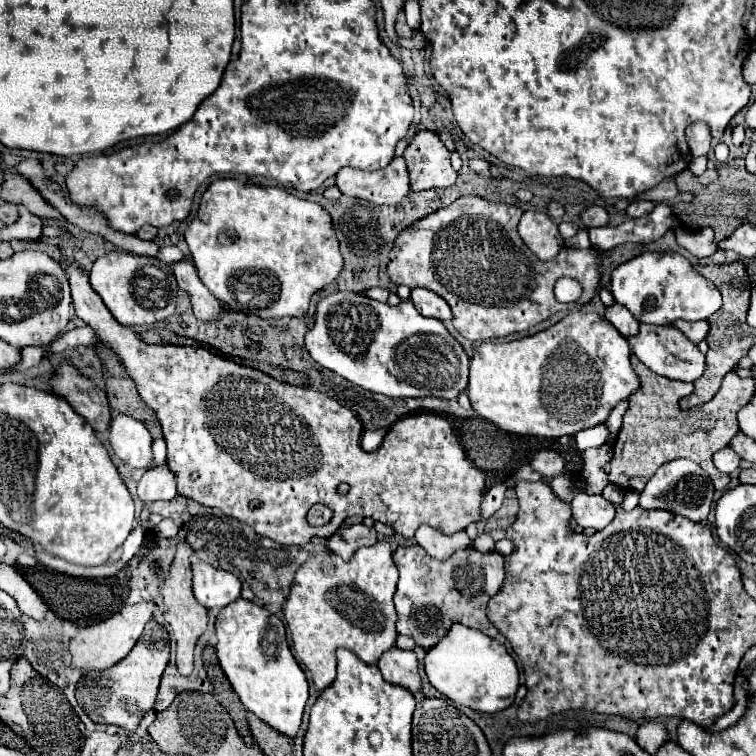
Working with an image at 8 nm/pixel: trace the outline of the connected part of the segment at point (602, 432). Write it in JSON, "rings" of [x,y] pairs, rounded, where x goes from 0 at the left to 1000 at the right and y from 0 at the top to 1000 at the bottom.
{"rings":[[[800,561],[795,563],[784,563],[782,569],[771,569],[761,577],[763,582],[763,595],[771,598],[776,593],[790,593],[790,590],[798,590],[800,582],[803,582],[803,566]]]}

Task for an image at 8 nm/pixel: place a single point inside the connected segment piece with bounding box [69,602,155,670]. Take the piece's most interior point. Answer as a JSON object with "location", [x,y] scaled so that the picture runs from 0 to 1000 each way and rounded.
{"location":[130,856]}

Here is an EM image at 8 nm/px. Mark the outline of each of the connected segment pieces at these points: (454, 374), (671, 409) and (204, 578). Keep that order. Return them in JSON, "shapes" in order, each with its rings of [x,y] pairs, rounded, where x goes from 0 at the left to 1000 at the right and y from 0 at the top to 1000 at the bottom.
{"shapes":[[[[470,386],[435,389],[419,399],[417,429],[403,442],[403,460],[409,463],[411,474],[427,487],[440,489],[470,511],[515,526],[578,524],[586,529],[597,529],[618,513],[620,474],[612,466],[610,455],[591,439],[586,426],[554,415],[544,397],[530,399],[525,405],[515,405]]],[[[835,471],[835,481],[848,503],[848,513],[832,529],[832,540],[824,550],[824,563],[811,590],[806,635],[827,648],[848,651],[874,614],[893,606],[911,606],[940,630],[948,648],[962,648],[964,627],[951,624],[943,616],[940,603],[948,595],[964,590],[967,579],[978,571],[975,545],[991,532],[993,521],[999,519],[999,500],[978,500],[972,492],[967,492],[956,500],[956,508],[946,526],[917,542],[901,542],[898,529],[914,521],[914,508],[866,497],[853,481],[843,476],[843,471]]],[[[255,743],[255,783],[274,807],[292,807],[316,791],[319,770],[306,757]]]]}

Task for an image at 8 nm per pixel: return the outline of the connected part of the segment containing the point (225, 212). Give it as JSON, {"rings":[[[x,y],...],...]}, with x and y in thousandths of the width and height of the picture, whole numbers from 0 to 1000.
{"rings":[[[290,235],[274,249],[261,286],[245,304],[245,317],[263,368],[274,384],[306,410],[351,423],[401,418],[409,407],[409,394],[427,378],[438,376],[454,352],[438,288],[422,270],[393,262],[366,246],[345,249],[331,241],[321,243],[313,235]]]}

